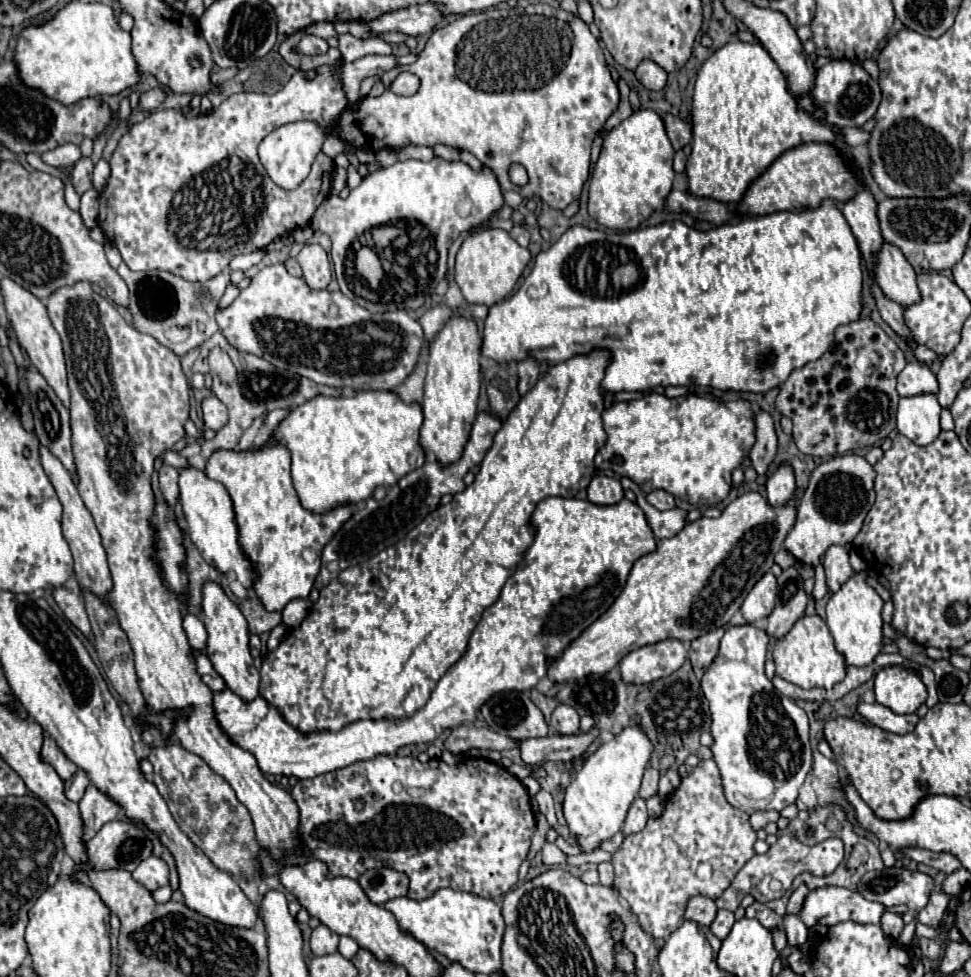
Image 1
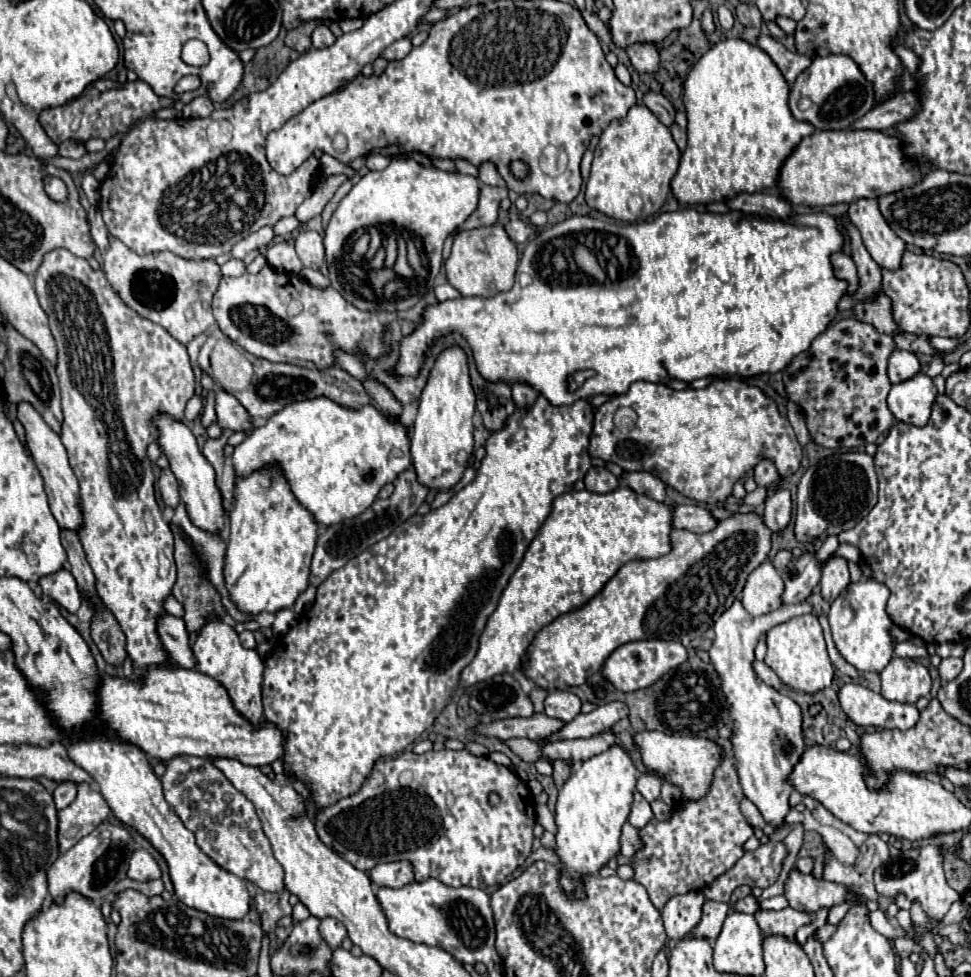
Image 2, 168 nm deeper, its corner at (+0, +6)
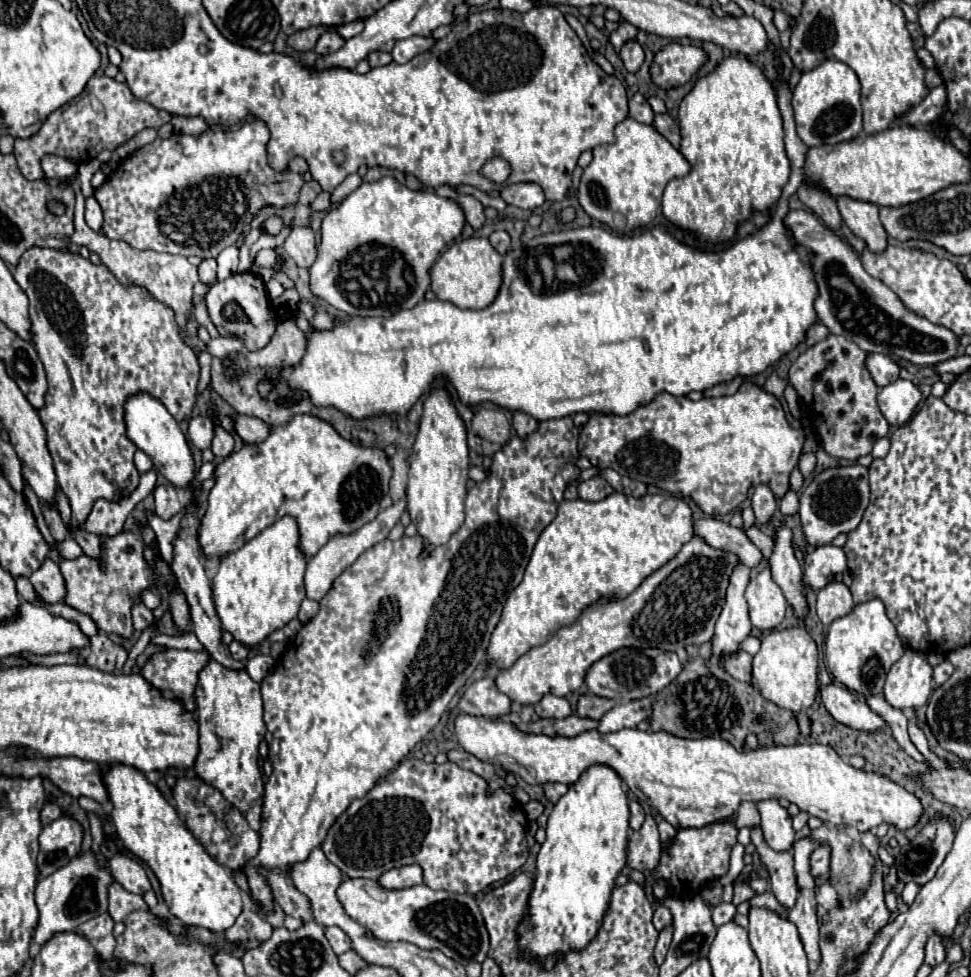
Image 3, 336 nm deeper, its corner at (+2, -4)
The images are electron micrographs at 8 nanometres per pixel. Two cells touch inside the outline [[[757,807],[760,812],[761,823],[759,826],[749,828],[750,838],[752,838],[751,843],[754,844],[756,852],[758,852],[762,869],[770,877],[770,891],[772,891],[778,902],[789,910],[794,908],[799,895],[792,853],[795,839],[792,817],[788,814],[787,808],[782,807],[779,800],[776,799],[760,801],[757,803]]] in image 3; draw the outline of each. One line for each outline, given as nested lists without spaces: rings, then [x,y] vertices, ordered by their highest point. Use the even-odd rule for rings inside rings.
[[[776,799],[760,801],[757,807],[761,816],[760,826],[768,846],[780,853],[792,851],[795,831],[787,808],[782,807]]]
[[[760,825],[749,829],[751,843],[754,844],[756,852],[758,852],[762,869],[770,877],[770,891],[785,908],[788,910],[794,908],[799,889],[796,884],[792,851],[780,853],[772,850],[764,840]]]

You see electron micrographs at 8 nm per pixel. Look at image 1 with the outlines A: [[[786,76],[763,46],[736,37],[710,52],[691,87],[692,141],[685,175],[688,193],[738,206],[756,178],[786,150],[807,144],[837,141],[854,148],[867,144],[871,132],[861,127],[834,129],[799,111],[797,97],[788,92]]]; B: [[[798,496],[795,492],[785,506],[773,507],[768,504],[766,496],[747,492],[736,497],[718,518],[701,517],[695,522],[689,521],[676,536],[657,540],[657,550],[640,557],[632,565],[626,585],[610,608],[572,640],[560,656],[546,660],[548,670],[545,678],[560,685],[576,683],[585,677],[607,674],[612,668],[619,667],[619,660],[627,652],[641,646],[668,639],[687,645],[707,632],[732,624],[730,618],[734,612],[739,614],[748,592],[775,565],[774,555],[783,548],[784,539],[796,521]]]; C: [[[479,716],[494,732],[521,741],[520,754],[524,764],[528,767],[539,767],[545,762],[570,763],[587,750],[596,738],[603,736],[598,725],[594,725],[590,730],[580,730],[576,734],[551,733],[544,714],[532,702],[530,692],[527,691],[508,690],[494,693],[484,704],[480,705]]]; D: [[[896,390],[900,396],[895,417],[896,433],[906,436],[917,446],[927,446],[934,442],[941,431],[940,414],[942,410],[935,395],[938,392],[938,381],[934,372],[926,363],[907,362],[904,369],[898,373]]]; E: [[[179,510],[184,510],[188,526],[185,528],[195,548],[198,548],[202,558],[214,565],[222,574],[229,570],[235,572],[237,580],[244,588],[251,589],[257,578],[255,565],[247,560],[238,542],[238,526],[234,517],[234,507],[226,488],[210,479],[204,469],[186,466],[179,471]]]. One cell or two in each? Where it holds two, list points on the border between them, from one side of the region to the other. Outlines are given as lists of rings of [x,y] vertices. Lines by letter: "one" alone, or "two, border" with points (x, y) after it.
A: one
B: one
C: two, border (551, 733), (541, 737), (530, 737), (520, 740)
D: two, border (934, 395), (932, 393), (917, 393), (900, 397)
E: one

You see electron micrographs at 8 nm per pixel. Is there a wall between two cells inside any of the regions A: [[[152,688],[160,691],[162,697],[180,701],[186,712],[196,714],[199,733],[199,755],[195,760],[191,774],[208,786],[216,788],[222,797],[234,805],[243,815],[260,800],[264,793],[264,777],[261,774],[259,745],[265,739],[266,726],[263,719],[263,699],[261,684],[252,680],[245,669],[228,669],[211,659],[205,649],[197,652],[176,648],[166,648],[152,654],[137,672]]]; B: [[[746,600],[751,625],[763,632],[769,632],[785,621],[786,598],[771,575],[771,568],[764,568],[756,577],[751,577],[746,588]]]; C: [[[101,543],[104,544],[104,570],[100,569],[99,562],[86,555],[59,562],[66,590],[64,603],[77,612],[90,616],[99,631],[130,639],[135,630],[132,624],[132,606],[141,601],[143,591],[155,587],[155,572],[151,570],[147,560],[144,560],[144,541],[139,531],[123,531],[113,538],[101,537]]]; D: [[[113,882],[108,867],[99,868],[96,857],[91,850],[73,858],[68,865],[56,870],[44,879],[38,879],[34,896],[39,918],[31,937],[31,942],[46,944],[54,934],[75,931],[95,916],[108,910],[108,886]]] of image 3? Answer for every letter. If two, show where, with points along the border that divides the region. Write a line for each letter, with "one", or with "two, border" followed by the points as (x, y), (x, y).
A: two, border (210, 658), (200, 670), (196, 680), (194, 691), (196, 713)
B: one
C: one
D: one

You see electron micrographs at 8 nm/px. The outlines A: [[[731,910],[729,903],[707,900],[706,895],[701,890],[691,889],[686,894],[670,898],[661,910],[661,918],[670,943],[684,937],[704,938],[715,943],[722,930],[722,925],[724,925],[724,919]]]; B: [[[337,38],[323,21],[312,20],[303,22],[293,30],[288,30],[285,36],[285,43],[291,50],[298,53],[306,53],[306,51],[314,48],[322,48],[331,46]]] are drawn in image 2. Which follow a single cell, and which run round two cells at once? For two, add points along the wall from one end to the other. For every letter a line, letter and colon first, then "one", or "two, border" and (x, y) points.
A: two, border (707, 900), (703, 904), (700, 921), (687, 936)
B: two, border (322, 23), (310, 35), (310, 41), (313, 46)

